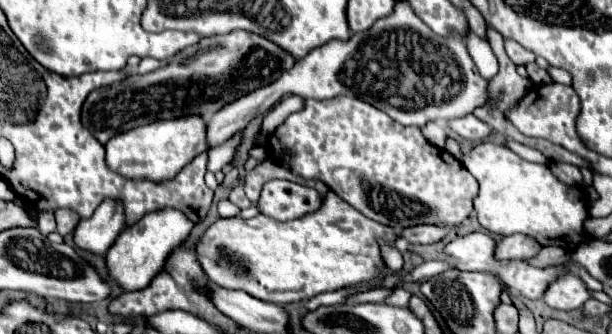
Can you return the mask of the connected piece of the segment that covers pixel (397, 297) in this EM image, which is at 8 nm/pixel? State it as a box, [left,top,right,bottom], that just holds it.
[383,288,411,308]

